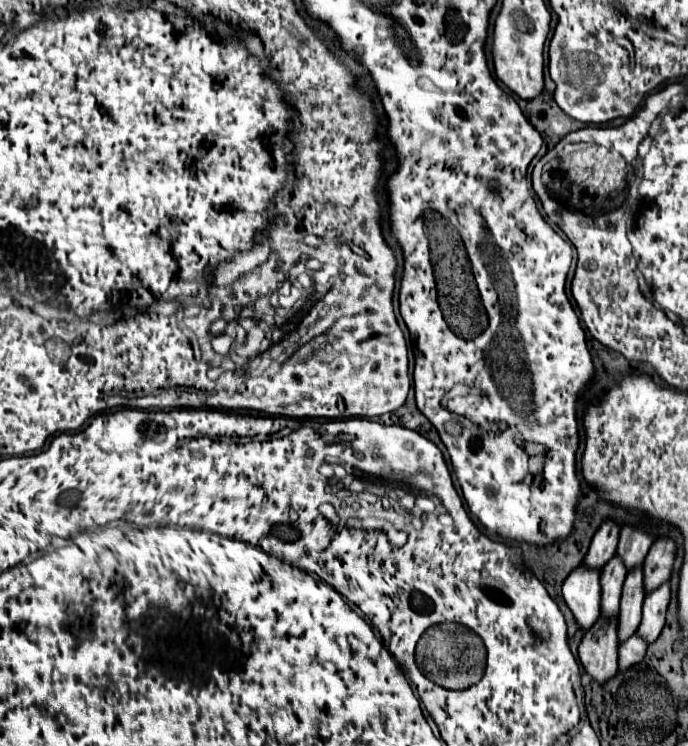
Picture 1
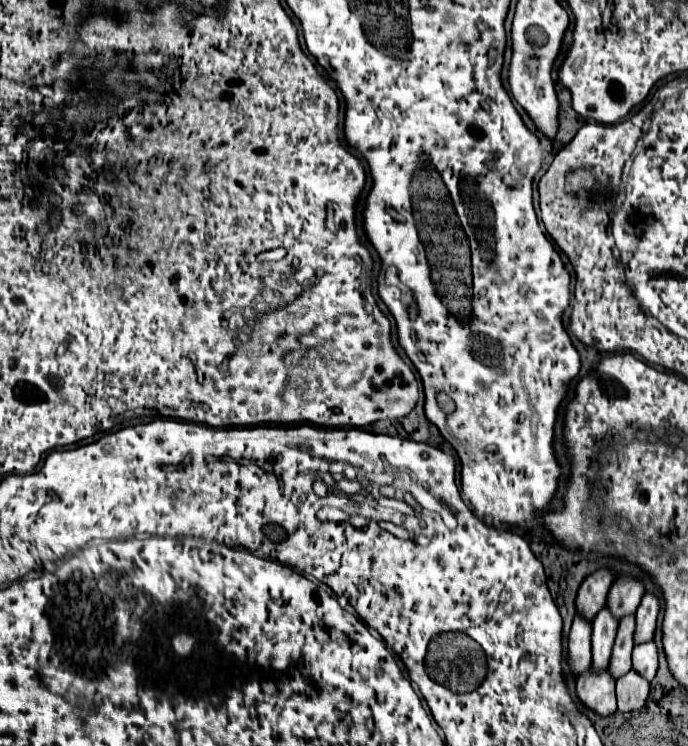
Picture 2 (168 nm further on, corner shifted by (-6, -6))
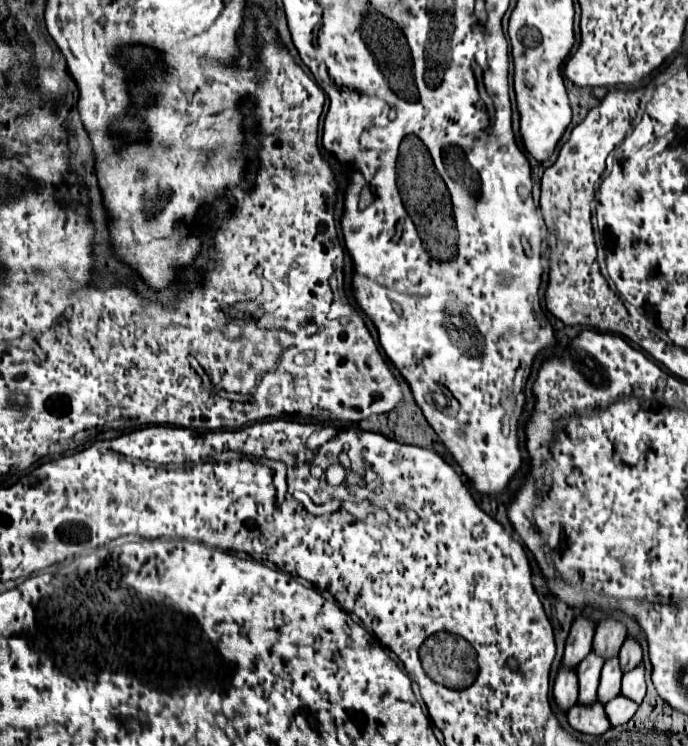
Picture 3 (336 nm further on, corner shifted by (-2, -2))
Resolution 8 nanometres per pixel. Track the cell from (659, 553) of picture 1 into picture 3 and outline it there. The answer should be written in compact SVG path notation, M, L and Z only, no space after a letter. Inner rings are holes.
M626 639L620 649L620 669L624 673L628 673L628 671L632 671L632 667L638 667L640 661L642 661L642 649L640 649L638 641Z

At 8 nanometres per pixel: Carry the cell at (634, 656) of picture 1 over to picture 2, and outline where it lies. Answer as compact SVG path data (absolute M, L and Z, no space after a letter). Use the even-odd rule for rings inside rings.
M630 669L626 675L616 679L616 697L618 697L618 711L632 713L642 709L648 697L648 681L636 671Z

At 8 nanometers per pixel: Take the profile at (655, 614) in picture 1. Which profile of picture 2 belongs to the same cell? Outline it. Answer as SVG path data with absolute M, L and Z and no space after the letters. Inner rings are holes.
M652 641L648 643L638 643L634 647L634 653L632 653L632 667L644 675L648 681L654 679L656 675L656 669L658 669L658 647Z

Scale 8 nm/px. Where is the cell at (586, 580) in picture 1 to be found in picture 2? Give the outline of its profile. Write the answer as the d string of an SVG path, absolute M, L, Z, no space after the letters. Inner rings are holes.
M584 615L574 617L572 631L568 635L568 655L570 655L570 667L576 675L588 671L592 663L592 621L586 621Z

